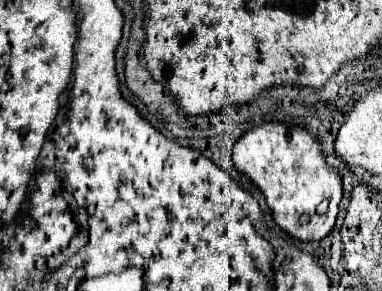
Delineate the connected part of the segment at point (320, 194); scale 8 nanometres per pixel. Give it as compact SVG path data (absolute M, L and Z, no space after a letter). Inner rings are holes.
M263 123L247 131L233 147L231 155L235 171L243 173L261 189L273 213L275 223L299 241L319 241L331 233L339 215L339 201L343 185L339 173L325 163L317 137L299 127L285 127L283 123ZM321 201L329 201L325 213L317 213Z

